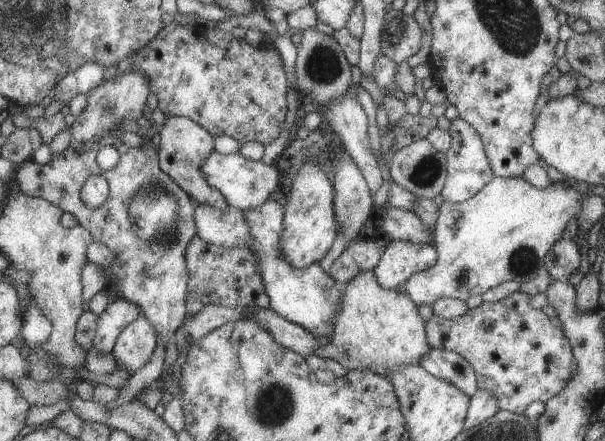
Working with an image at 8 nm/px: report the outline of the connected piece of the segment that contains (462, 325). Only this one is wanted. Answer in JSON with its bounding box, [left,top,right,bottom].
[426,291,573,415]

